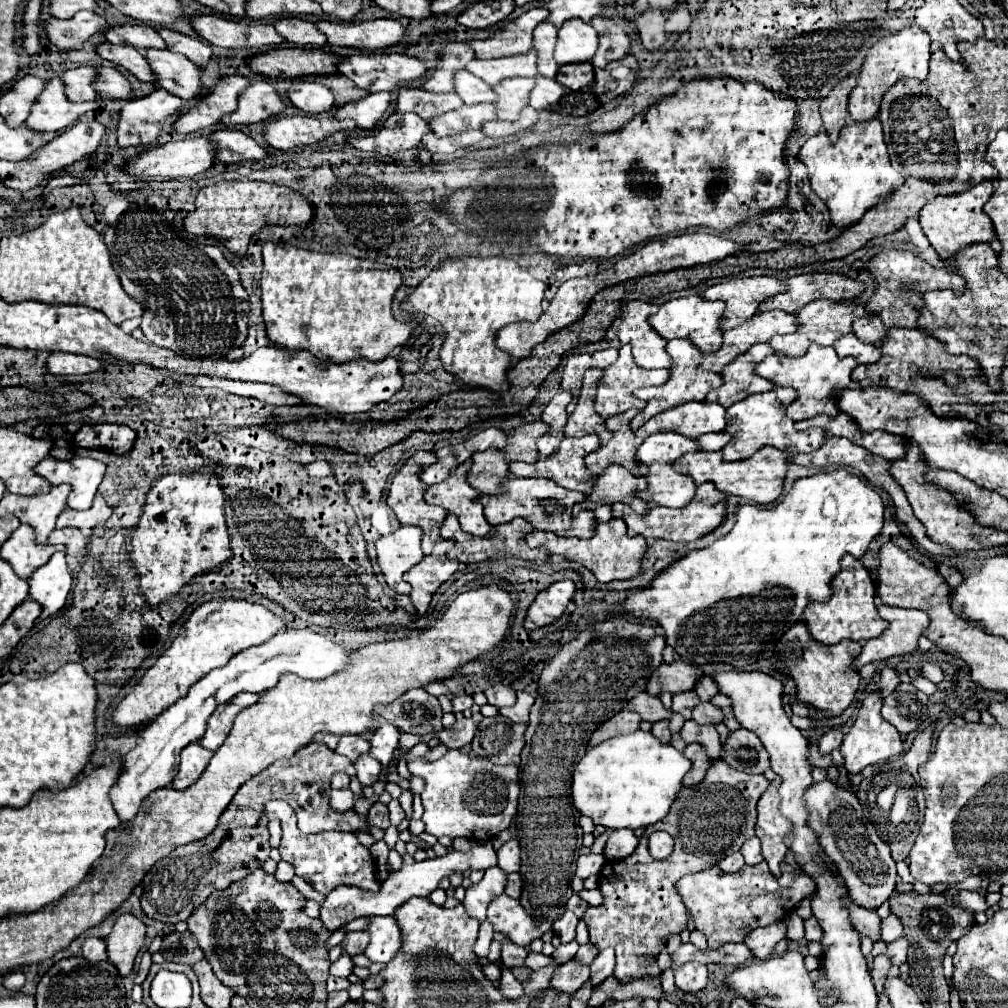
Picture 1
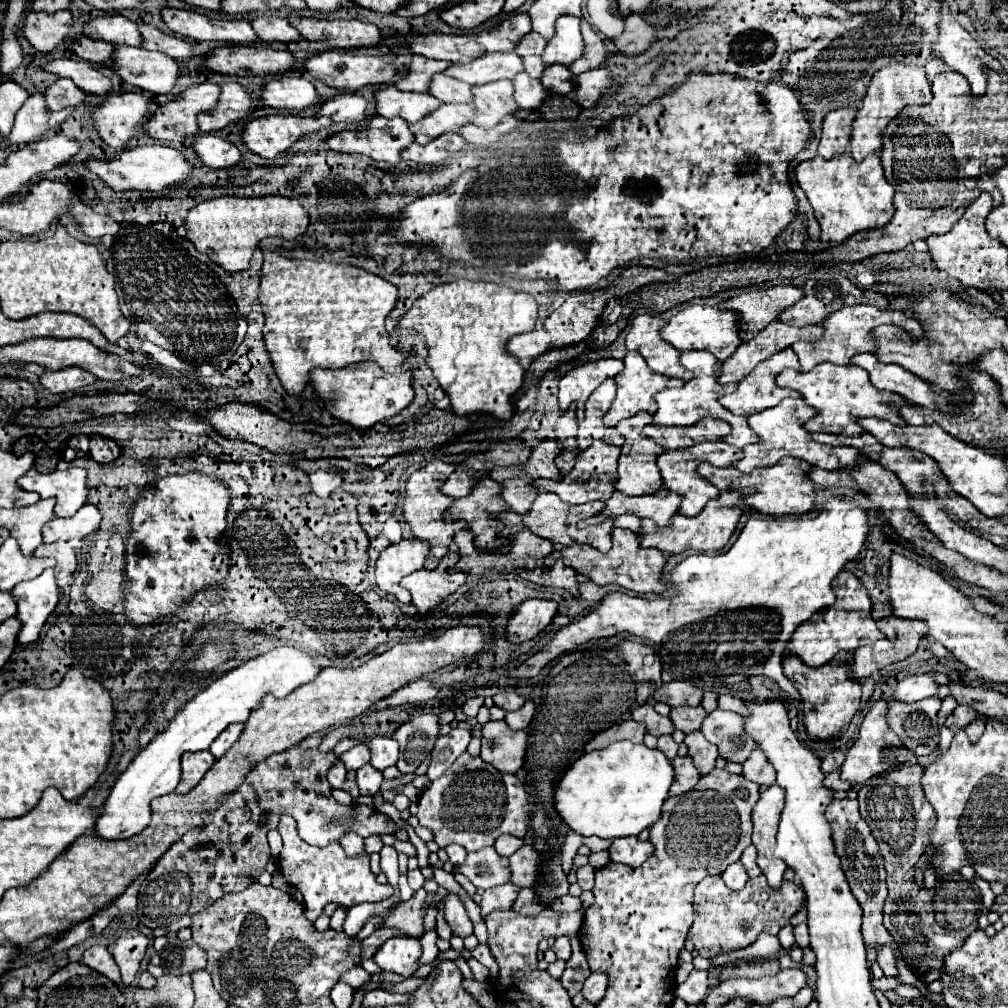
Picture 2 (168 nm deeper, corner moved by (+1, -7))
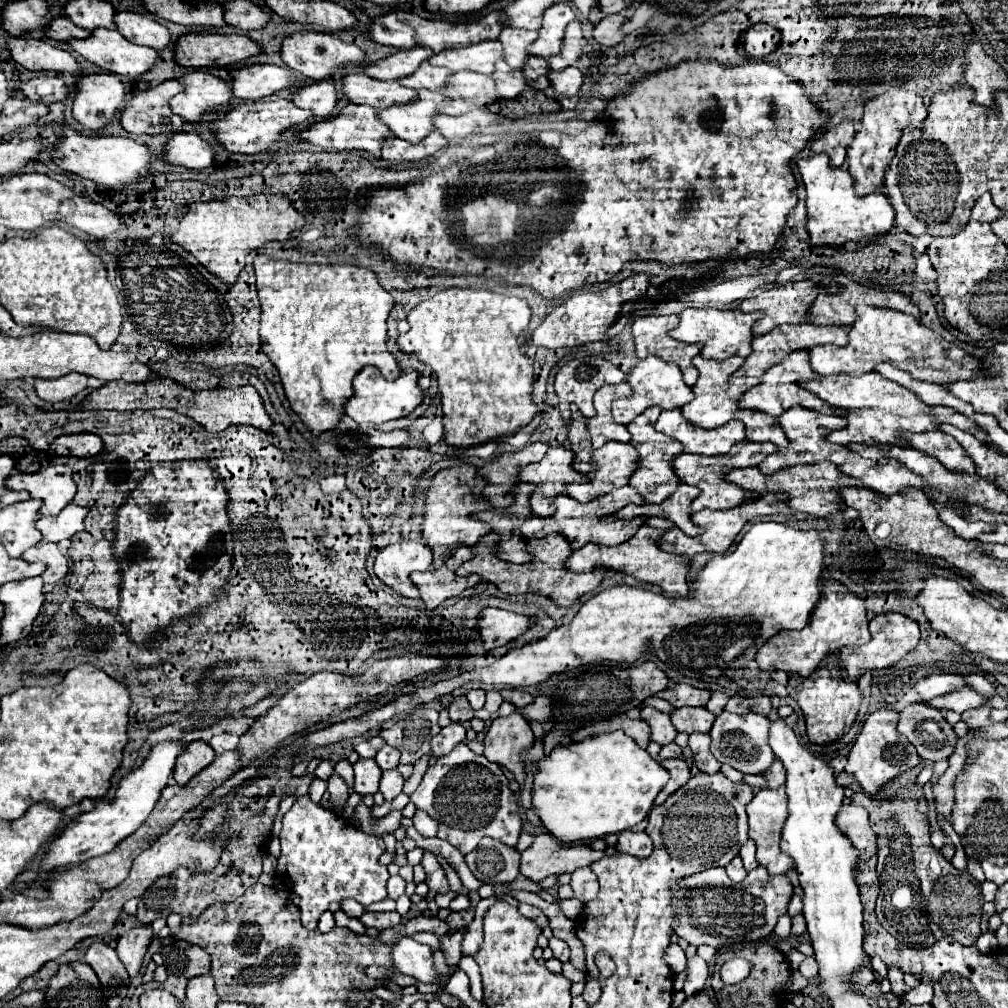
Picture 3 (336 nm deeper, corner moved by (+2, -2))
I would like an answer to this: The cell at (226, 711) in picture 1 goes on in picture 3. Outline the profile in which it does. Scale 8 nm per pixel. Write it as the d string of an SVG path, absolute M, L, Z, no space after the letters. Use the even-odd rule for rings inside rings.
M219 734L219 736L211 738L211 742L209 742L209 746L211 746L217 754L221 754L221 752L225 752L225 750L235 750L237 744L239 744L239 736L235 736L235 734Z

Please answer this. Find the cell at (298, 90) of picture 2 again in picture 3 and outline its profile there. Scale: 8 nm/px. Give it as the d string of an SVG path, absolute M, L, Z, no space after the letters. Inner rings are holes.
M251 64L237 68L233 70L231 80L233 96L243 100L259 100L293 86L297 86L297 80L291 76L291 70L273 64Z

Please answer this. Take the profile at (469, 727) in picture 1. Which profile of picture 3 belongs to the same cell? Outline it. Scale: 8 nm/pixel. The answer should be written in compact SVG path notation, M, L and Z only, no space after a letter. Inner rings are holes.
M449 724L445 728L441 728L441 732L431 740L431 752L433 756L441 758L445 754L449 754L459 742L465 740L465 728L461 724Z

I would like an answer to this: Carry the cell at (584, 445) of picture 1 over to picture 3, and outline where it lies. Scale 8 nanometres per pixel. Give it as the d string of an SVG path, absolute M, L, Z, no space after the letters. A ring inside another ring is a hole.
M609 442L601 450L595 450L593 462L599 466L593 474L589 474L591 482L587 484L569 484L567 492L571 498L579 502L591 502L603 494L613 492L629 484L629 478L639 468L637 450L631 444Z

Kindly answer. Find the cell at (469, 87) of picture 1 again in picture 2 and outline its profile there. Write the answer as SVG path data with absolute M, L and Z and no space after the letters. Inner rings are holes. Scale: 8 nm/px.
M438 73L430 83L430 95L440 99L442 103L470 103L474 99L472 85L448 77L446 73Z

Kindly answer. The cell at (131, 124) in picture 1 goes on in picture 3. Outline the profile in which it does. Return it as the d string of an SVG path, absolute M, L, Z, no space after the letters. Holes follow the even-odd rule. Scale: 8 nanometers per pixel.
M83 74L75 88L73 118L97 132L121 110L123 102L125 86L115 74Z

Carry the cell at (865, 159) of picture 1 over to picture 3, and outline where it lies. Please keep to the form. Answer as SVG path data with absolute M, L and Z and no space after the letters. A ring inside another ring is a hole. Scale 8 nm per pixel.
M815 154L797 162L803 184L807 188L807 232L811 236L811 246L831 246L839 248L847 242L873 240L887 234L893 226L893 206L887 196L875 192L871 196L857 198L853 188L853 178L845 168L831 168L825 154Z

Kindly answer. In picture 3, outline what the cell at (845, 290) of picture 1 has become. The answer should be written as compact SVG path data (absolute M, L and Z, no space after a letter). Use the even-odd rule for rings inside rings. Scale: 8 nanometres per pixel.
M835 274L835 280L827 284L827 290L821 292L817 296L817 300L813 302L813 308L809 312L809 320L811 324L819 324L819 326L845 326L845 324L853 324L857 320L857 314L855 314L855 308L859 304L865 304L865 306L877 306L877 308L891 308L891 310L897 310L897 312L905 312L905 314L911 314L913 318L919 320L921 312L919 308L913 304L913 300L905 294L899 294L899 292L885 292L885 290L875 290L875 288L867 288L867 286L861 286L857 282L853 282L851 278L847 278L845 274Z

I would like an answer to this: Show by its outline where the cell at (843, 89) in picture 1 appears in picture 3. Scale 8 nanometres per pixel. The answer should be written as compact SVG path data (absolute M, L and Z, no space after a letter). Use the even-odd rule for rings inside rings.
M843 120L839 126L833 126L825 130L817 140L813 140L811 150L815 154L825 152L829 156L829 166L839 168L845 162L845 148L855 136L855 124L849 120Z

